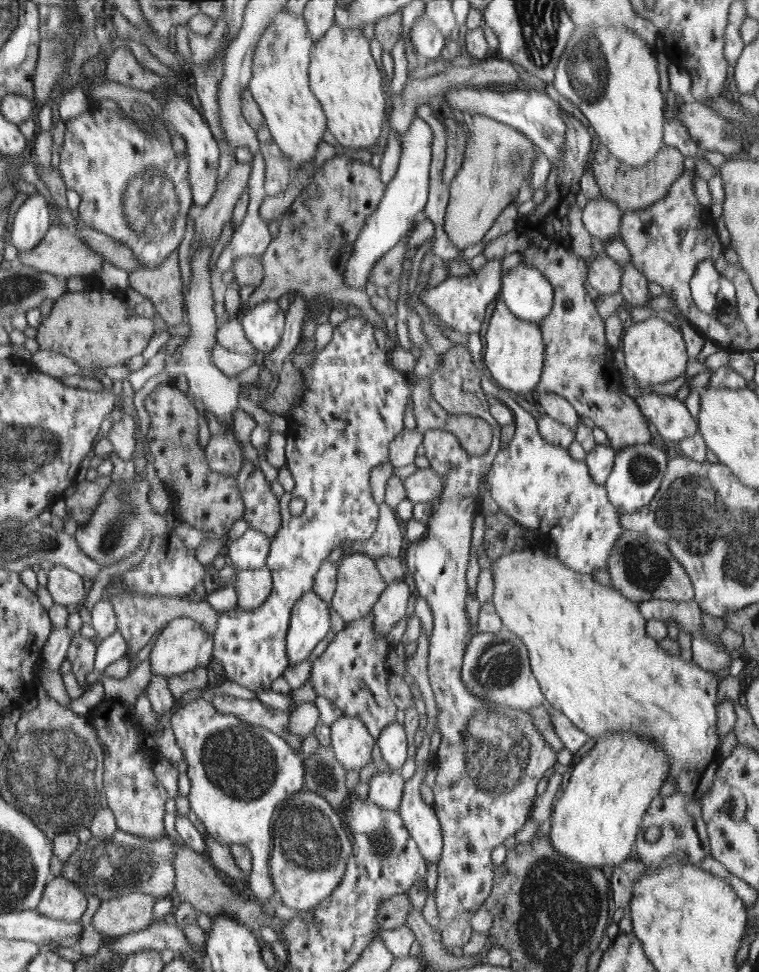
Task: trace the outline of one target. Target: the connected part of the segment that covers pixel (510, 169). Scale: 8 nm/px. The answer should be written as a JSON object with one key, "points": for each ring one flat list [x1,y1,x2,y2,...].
{"points":[[471,114,465,117,469,130,466,152,459,159,460,169,449,186,449,201,445,212,444,230,459,250,478,244,500,212,516,198,526,178,532,176,536,162,536,146,514,126,495,118]]}

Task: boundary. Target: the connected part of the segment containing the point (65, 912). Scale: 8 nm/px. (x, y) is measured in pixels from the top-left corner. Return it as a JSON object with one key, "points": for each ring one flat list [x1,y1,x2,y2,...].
{"points":[[63,876,53,877,36,910,56,920,80,921,86,912,86,894]]}

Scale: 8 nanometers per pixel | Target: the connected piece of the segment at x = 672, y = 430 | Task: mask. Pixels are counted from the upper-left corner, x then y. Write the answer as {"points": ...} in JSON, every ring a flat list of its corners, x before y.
{"points":[[651,392,642,393,636,400,644,416,656,426,656,430,666,442,680,442,696,434,698,424,685,403,677,397]]}

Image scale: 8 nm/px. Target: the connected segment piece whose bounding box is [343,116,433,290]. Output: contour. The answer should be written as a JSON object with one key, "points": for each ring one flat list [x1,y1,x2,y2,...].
{"points":[[415,116,406,133,402,135,402,155,394,178,376,209,366,217,364,227,359,229,356,241,352,242,352,255,343,273,344,284,350,288,363,289,372,268,383,258,392,246,413,226,414,216,425,210,429,197,429,174,432,162,432,128,419,116]]}

